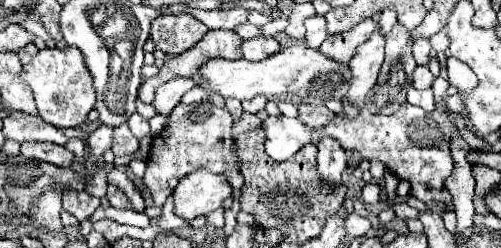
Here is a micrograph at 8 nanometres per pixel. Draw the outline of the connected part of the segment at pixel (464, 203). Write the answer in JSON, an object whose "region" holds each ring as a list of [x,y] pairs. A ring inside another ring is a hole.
{"region":[[[460,136],[452,138],[450,154],[452,154],[452,160],[454,160],[454,172],[446,180],[446,190],[450,192],[454,208],[456,208],[458,232],[468,228],[472,224],[472,216],[474,216],[472,198],[474,198],[476,182],[472,178],[472,166],[466,160],[468,150],[470,150],[468,144]]]}

